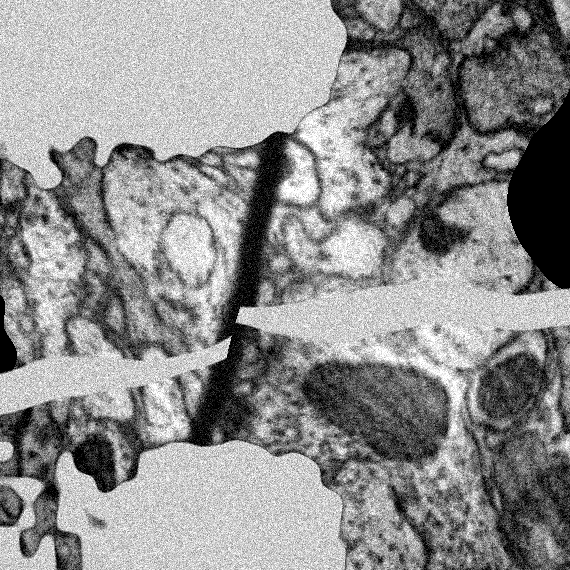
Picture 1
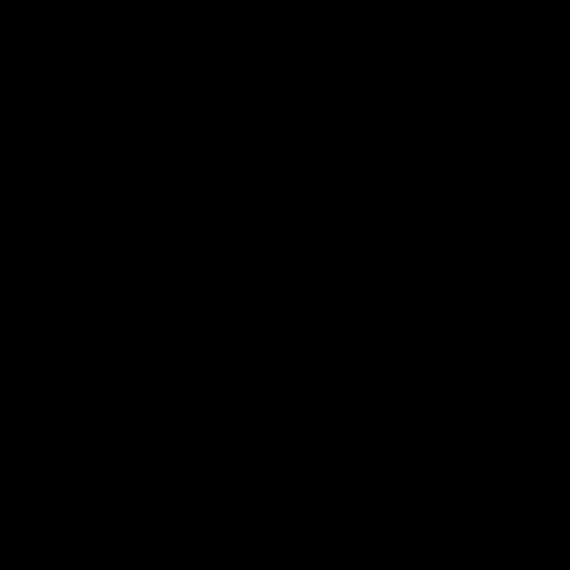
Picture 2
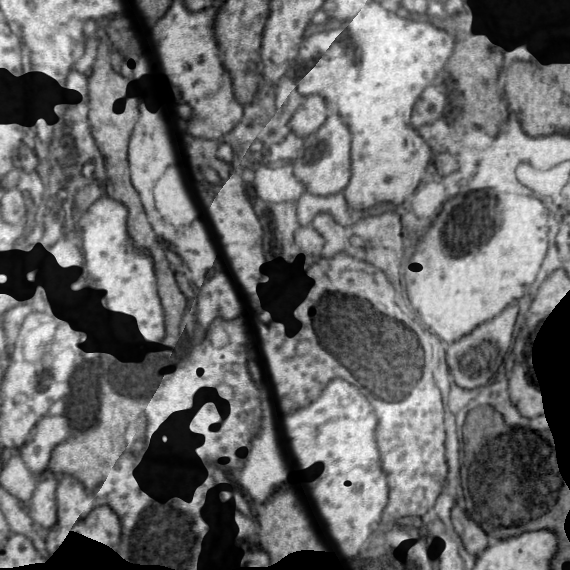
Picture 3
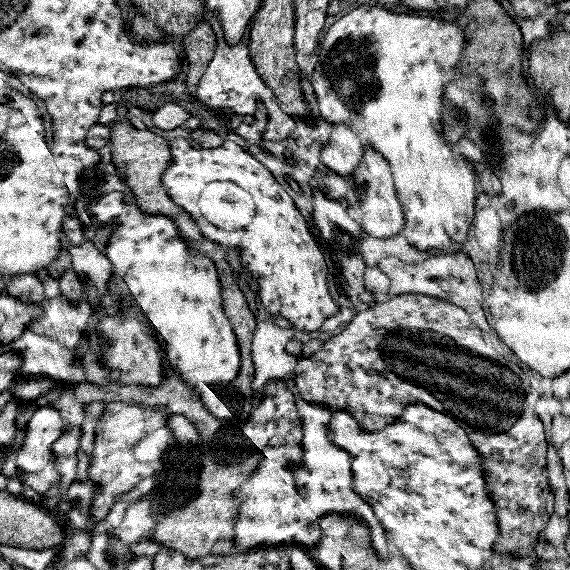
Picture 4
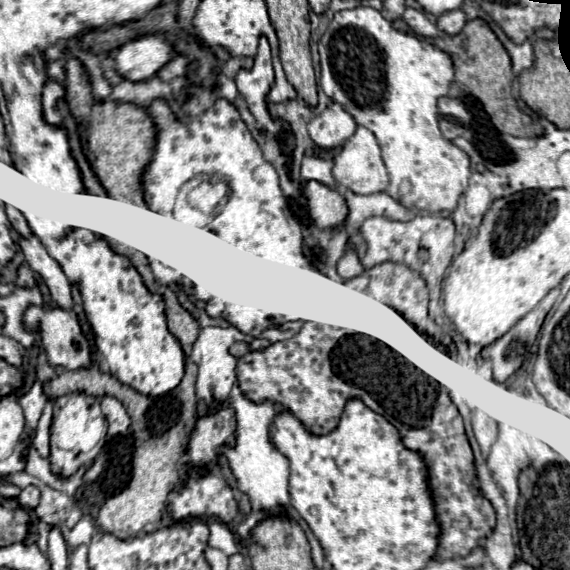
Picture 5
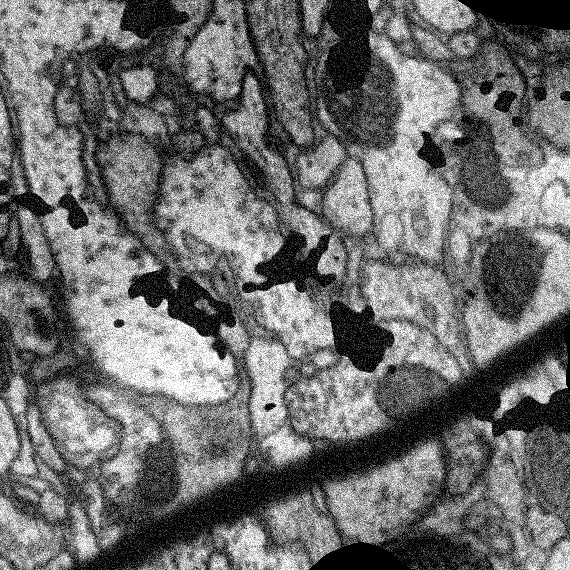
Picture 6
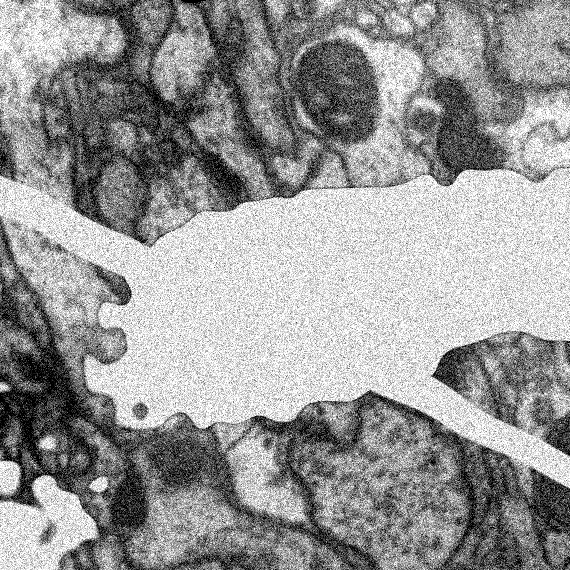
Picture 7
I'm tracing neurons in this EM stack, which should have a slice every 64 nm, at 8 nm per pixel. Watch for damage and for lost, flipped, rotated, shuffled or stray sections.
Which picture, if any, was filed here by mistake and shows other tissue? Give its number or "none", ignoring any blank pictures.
none

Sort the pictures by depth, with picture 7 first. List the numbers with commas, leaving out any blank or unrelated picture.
7, 6, 5, 4, 3, 1

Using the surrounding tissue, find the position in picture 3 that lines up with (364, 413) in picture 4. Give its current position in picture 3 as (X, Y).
(285, 390)

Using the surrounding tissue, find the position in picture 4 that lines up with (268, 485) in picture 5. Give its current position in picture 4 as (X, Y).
(324, 474)

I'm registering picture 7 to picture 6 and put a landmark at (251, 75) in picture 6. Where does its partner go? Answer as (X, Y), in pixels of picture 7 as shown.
(217, 80)

